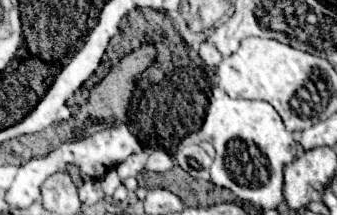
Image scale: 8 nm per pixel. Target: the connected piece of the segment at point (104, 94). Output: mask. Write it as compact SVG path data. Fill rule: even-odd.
M147 43L143 49L133 51L129 55L125 55L117 65L111 67L111 71L105 75L105 79L101 83L97 83L91 89L91 97L87 101L87 109L91 111L89 115L101 121L127 121L127 113L129 113L129 103L131 103L131 93L135 89L135 79L149 67L153 65L157 57L157 51L151 43Z

